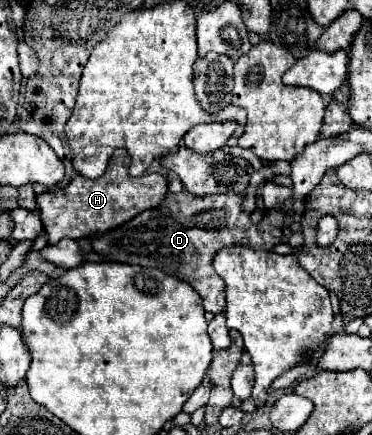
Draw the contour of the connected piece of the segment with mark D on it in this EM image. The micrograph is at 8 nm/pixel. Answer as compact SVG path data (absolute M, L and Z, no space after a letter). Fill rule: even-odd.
M187 190L179 194L169 194L155 210L145 210L131 218L129 222L107 230L99 236L91 236L89 242L97 254L109 262L139 264L165 270L167 274L181 278L193 286L203 298L205 312L219 314L225 308L225 282L213 268L213 258L225 246L241 244L253 250L271 250L283 236L283 212L279 208L267 210L259 224L251 224L249 214L241 210L241 194L211 194L195 198ZM199 212L199 224L197 224Z

